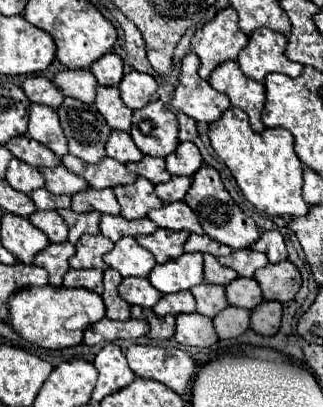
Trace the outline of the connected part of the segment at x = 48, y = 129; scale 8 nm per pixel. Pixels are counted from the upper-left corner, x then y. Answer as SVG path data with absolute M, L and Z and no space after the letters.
M31 104L29 108L29 130L27 136L45 144L59 158L67 154L67 138L59 124L59 116L53 108L43 104Z

